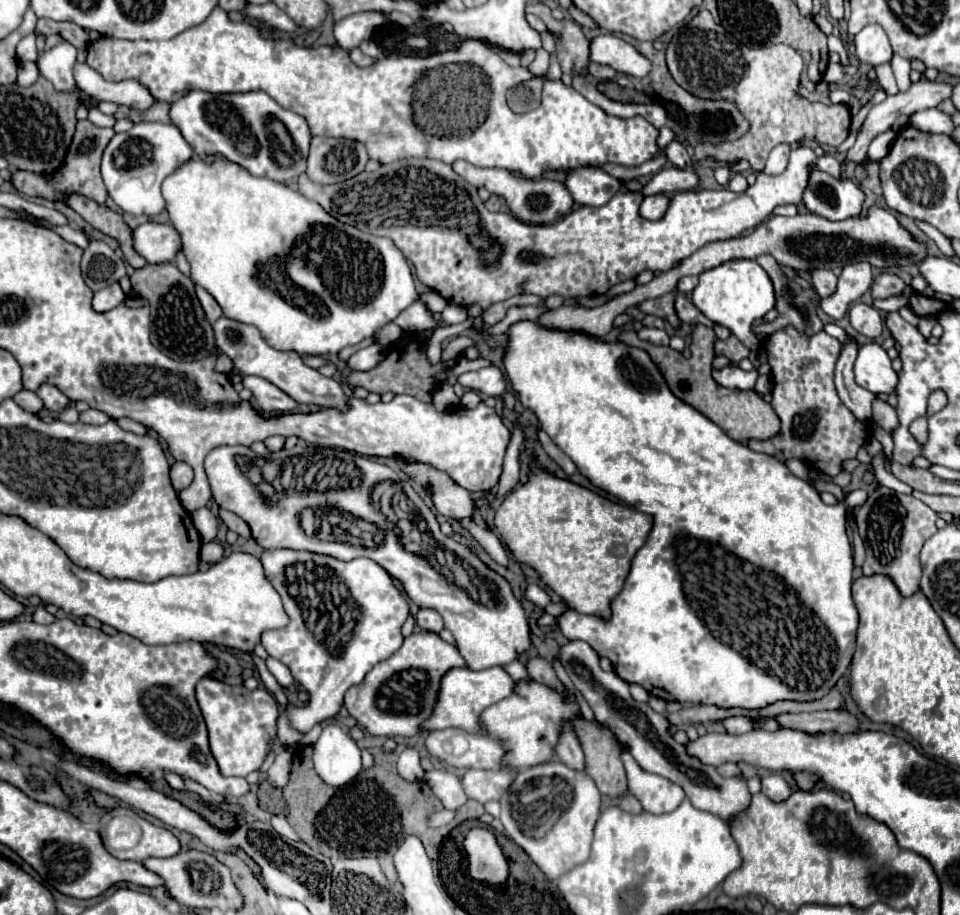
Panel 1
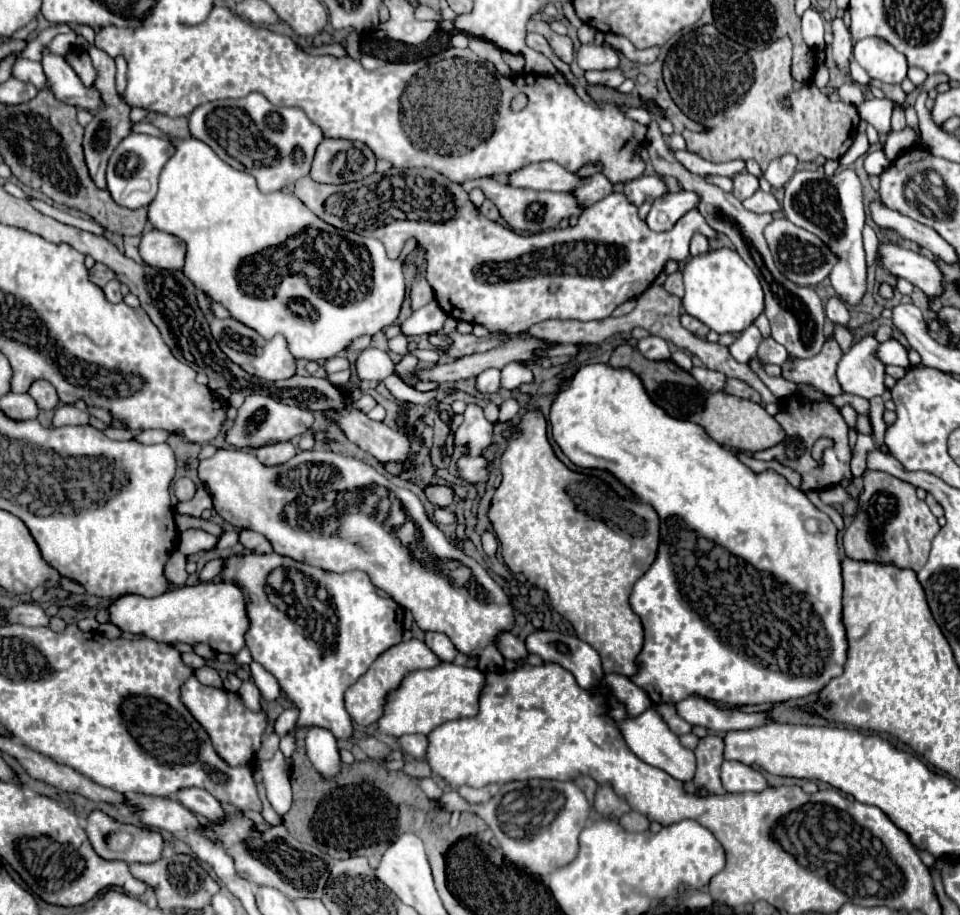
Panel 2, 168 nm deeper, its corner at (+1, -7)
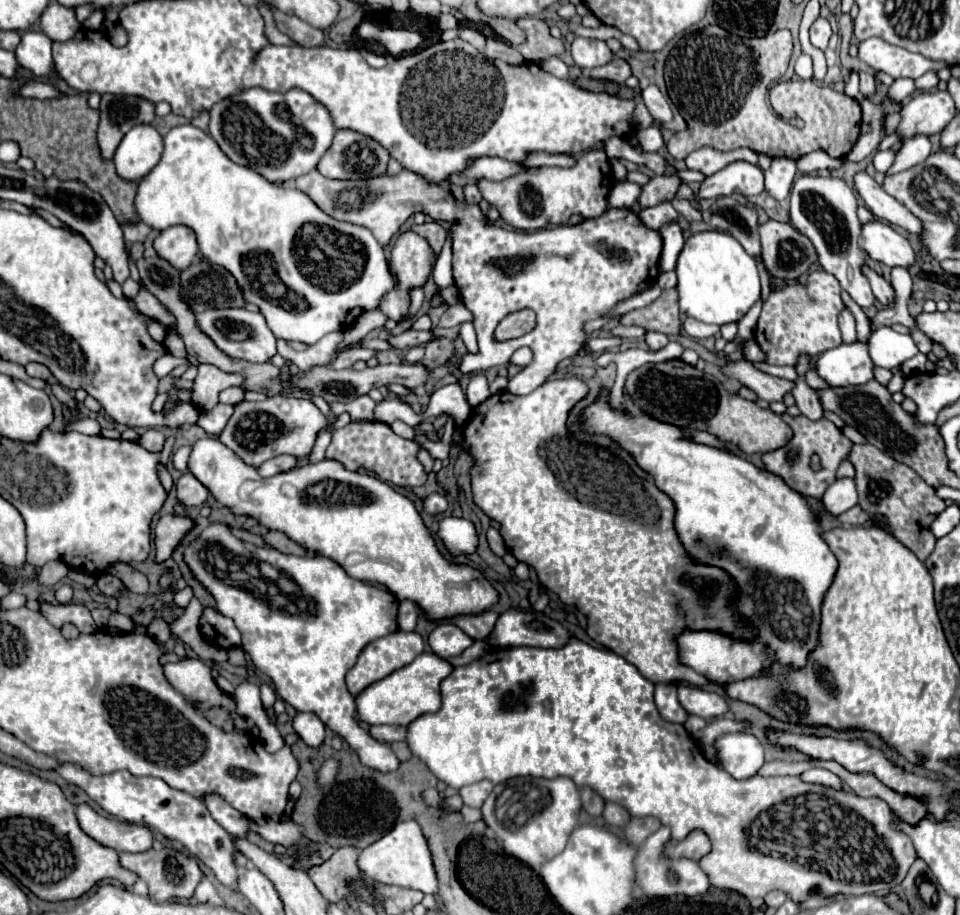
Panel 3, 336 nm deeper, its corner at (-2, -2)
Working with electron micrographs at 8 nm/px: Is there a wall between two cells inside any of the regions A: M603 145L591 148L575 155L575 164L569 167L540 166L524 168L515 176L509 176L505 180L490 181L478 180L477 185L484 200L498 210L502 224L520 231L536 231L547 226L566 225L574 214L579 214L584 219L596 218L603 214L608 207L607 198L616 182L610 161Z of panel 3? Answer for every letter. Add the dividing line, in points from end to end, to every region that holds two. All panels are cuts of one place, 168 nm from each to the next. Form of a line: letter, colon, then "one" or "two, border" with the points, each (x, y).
A: one

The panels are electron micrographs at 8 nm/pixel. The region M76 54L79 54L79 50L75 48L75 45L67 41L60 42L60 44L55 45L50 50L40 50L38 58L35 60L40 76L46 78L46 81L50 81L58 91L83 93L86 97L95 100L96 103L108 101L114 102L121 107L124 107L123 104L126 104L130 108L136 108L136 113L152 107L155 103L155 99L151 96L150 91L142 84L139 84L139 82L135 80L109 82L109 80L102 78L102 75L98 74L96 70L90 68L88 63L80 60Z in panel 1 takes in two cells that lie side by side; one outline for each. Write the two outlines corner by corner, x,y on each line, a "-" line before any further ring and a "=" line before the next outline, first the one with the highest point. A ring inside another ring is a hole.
67,41
60,42
50,50
40,50
35,60
40,76
50,81
58,91
78,92
73,79
73,67
79,59
76,54
79,54
79,50
=
80,59
73,67
73,79
75,89
80,94
83,93
86,97
92,98
96,103
108,101
121,107
126,104
130,108
136,108
136,113
152,107
155,103
150,91
139,82
135,80
109,82

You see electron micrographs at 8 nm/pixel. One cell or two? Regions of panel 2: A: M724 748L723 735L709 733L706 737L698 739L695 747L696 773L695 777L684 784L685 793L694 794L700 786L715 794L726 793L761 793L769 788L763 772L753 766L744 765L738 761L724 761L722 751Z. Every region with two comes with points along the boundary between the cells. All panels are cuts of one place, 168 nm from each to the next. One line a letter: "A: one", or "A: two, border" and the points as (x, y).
A: two, border (723, 760), (719, 768), (719, 780), (725, 791)

